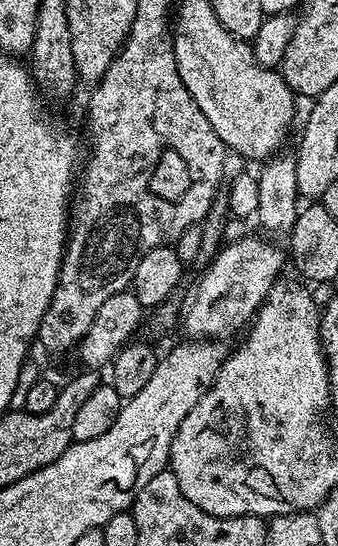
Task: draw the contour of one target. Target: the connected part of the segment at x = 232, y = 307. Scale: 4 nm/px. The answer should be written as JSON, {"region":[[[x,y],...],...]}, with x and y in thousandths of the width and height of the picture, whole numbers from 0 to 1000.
{"region":[[[766,432],[672,443],[607,487],[604,502],[577,524],[577,540],[553,564],[547,560],[536,597],[553,603],[550,617],[565,623],[648,623],[663,617],[657,612],[716,606],[751,584],[796,527],[828,515],[837,480],[843,487],[840,460],[834,465],[808,445],[775,443]]]}

